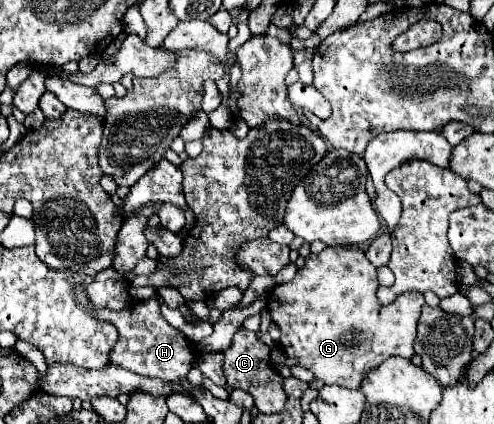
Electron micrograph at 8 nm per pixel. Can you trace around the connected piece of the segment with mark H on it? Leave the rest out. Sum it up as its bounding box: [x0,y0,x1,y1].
[75,286,197,382]

